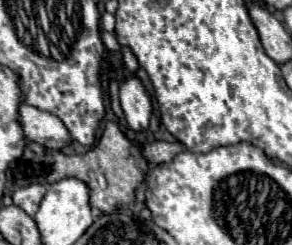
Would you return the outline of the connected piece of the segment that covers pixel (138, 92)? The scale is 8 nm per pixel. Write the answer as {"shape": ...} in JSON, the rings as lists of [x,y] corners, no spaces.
{"shape":[[[130,75],[128,79],[124,79],[124,83],[120,85],[120,105],[122,111],[126,115],[128,125],[134,131],[146,131],[148,129],[148,121],[150,121],[150,97],[146,95],[142,83]]]}

